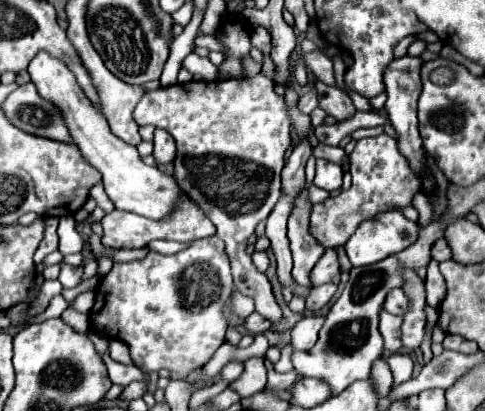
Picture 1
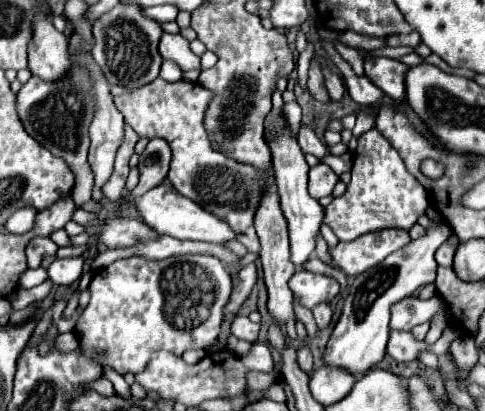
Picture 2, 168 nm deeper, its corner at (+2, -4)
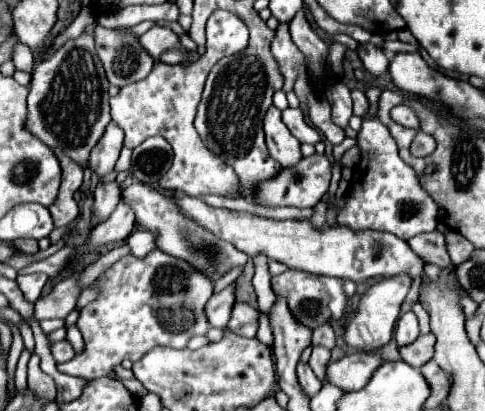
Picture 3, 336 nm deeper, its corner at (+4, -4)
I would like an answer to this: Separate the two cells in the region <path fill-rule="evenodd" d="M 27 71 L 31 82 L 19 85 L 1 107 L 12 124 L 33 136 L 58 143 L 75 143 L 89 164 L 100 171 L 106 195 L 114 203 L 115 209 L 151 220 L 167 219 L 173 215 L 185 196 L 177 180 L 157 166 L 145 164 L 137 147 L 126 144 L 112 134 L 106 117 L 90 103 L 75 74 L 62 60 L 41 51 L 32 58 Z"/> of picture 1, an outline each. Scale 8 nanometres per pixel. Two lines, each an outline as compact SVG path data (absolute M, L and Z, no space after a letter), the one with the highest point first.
M41 51L32 58L27 71L36 85L37 92L43 98L53 101L62 111L73 143L78 146L82 156L100 171L106 195L110 197L117 210L132 212L151 220L169 218L184 200L185 193L177 180L158 169L148 166L139 156L137 147L126 144L112 134L106 117L101 114L86 97L82 87L76 81L75 74L59 58Z
M32 82L19 85L7 96L1 108L6 118L23 132L58 143L73 143L61 109L38 94Z

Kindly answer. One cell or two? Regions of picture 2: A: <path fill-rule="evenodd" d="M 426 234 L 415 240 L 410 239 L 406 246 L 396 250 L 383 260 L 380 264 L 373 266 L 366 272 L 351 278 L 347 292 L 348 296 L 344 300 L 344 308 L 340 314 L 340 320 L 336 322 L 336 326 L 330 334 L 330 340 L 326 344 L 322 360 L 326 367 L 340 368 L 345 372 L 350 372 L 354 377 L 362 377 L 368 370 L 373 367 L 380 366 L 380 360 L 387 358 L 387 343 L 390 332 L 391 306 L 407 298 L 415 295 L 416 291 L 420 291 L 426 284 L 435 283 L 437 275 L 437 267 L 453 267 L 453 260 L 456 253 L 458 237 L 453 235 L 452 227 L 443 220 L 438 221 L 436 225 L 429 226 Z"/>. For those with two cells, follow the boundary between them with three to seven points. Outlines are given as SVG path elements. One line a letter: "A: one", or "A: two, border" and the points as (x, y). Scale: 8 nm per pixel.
A: two, border (452, 234), (434, 252), (437, 266)

